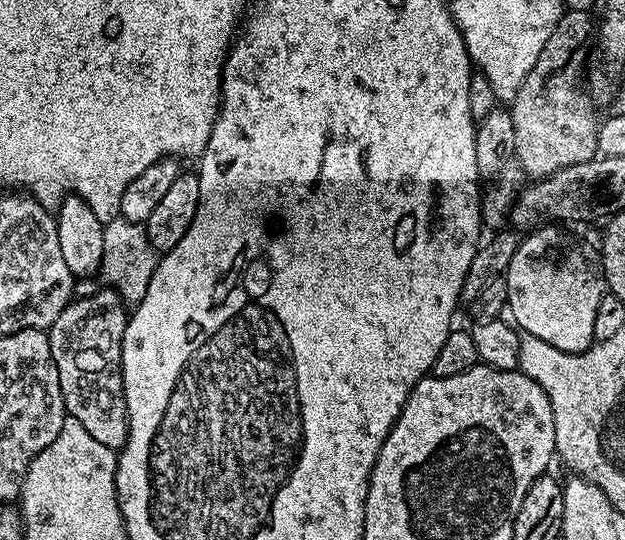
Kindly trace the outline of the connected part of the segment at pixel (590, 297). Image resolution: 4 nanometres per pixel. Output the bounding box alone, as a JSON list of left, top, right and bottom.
[503,224,607,354]

